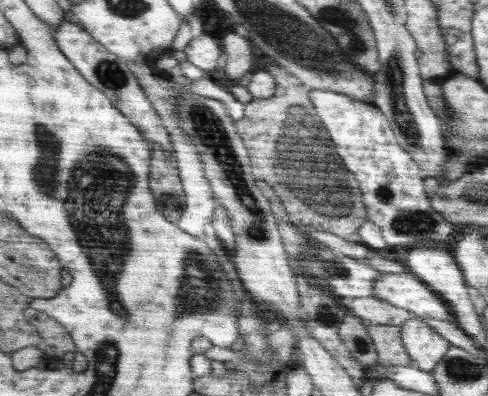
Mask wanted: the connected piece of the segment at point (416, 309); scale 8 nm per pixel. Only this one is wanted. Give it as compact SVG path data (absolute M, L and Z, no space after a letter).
M412 272L381 274L375 282L375 293L372 298L404 308L418 317L455 324L445 302Z

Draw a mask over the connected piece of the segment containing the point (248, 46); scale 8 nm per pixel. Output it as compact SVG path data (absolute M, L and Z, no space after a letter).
M232 31L223 37L221 42L222 55L226 56L226 65L223 69L230 79L239 79L248 71L254 70L252 58L256 51L247 37Z

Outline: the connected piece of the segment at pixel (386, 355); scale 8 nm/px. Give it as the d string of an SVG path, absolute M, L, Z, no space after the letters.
M370 325L370 338L377 346L377 363L386 366L411 366L409 354L401 340L401 328L389 325Z

